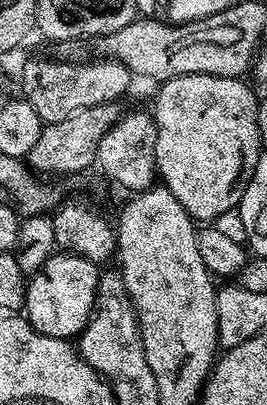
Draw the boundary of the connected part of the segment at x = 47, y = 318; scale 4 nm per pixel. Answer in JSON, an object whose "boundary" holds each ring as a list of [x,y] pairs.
{"boundary":[[[67,253],[51,255],[46,265],[31,275],[24,288],[22,311],[28,324],[38,333],[46,333],[46,337],[75,340],[92,316],[101,274],[98,264],[86,257]]]}

